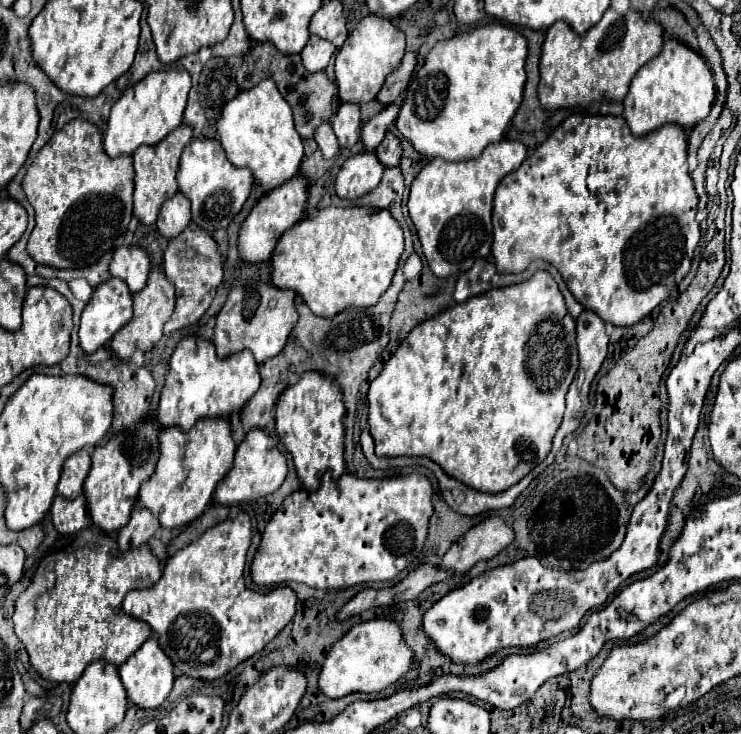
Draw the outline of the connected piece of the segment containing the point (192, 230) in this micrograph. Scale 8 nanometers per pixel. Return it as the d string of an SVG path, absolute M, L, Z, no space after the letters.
M191 223L181 235L169 241L169 247L165 249L163 257L163 271L167 279L171 279L171 283L175 285L175 297L177 297L175 311L171 319L165 323L165 333L173 333L177 329L197 323L209 309L215 291L223 281L223 257L217 249L215 239L203 229L199 229L199 225Z

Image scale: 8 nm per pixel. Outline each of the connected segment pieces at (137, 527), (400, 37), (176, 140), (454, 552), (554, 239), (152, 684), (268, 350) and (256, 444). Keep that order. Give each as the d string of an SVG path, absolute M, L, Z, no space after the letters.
M135 503L129 523L119 531L119 537L117 537L119 549L137 549L145 545L159 527L161 525L157 517L149 513L149 509L145 509L141 503Z
M377 15L363 17L349 33L345 43L337 49L335 79L337 79L339 99L353 103L373 101L379 89L383 87L385 77L397 69L403 53L405 53L405 33L399 27L395 27L385 17Z
M179 125L173 133L169 133L161 143L153 146L141 146L133 153L134 194L133 215L143 225L153 225L159 217L161 205L171 199L179 189L175 181L175 173L179 169L179 157L183 147L193 139L193 129L189 125Z
M497 515L487 517L451 545L451 549L443 555L439 567L451 569L455 573L467 573L477 561L493 559L511 541L513 529L509 529Z
M571 115L569 119L565 119L565 121L547 137L547 141L543 141L543 143L535 149L535 153L533 153L531 157L527 157L527 159L521 163L521 167L519 167L517 171L511 171L511 173L499 183L499 187L497 187L497 191L495 191L495 205L493 205L493 229L495 229L495 231L493 231L493 249L491 249L491 253L493 253L495 267L497 267L499 273L521 273L521 271L525 271L525 269L529 267L531 261L537 261L537 259L551 263L551 265L561 273L561 277L563 277L563 281L567 283L569 291L575 295L575 299L577 299L585 309L595 311L605 323L619 325L619 327L627 327L627 325L635 325L635 323L643 321L663 299L667 299L667 295L669 295L669 291L673 289L673 285L677 285L677 283L689 273L691 261L693 261L693 255L695 255L695 249L697 249L697 243L699 243L699 239L701 239L701 227L699 227L699 223L697 223L697 219L695 219L695 213L697 213L697 193L695 193L693 179L691 175L689 175L689 169L687 169L687 133L685 133L685 129L683 129L681 125L673 125L673 123L671 123L671 125L665 125L665 127L661 127L661 129L649 133L649 135L635 137L635 135L631 133L631 129L627 127L627 123L625 123L623 117L613 117L613 115Z
M151 635L121 667L119 667L119 677L127 689L129 701L133 701L141 709L157 709L161 703L169 697L171 687L173 687L173 663L169 657L165 657L163 649L157 643L157 637Z
M253 281L247 285L237 285L229 291L227 303L217 315L213 343L219 357L229 357L237 351L249 349L255 355L257 363L275 357L285 347L285 341L295 327L299 315L293 305L295 293L289 289L277 289L273 285Z
M251 429L237 447L235 465L217 485L215 501L221 505L231 505L231 503L243 503L243 501L253 501L253 499L265 497L281 487L281 483L285 481L285 475L287 475L287 459L277 449L275 441L265 431Z

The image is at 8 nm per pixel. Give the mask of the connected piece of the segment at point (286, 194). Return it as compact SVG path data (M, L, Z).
M293 177L285 185L263 195L255 203L255 207L251 209L251 213L245 217L245 221L241 225L241 231L239 231L239 255L241 255L241 259L245 263L269 261L279 237L303 219L305 201L307 201L307 181L303 177Z

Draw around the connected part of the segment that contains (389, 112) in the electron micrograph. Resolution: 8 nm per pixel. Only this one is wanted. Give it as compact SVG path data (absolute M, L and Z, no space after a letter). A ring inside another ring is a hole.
M401 99L395 101L391 107L379 111L375 117L371 117L371 119L361 127L361 143L363 143L363 147L365 147L367 151L373 151L373 149L383 141L383 137L385 137L385 133L387 133L387 127L389 127L391 123L395 123L395 119L397 119L397 113L399 113L399 109L401 109L401 103L403 103Z

